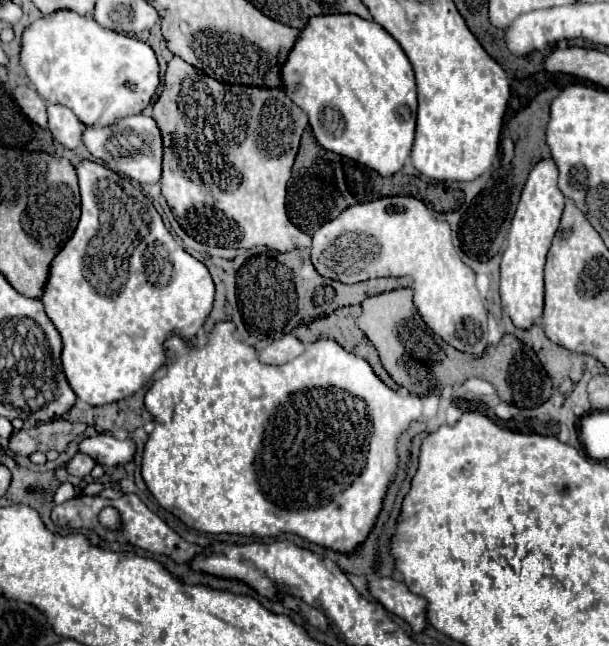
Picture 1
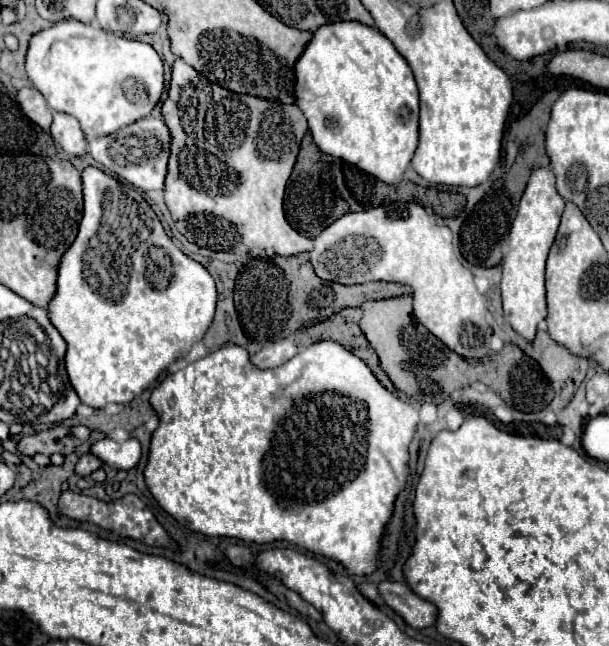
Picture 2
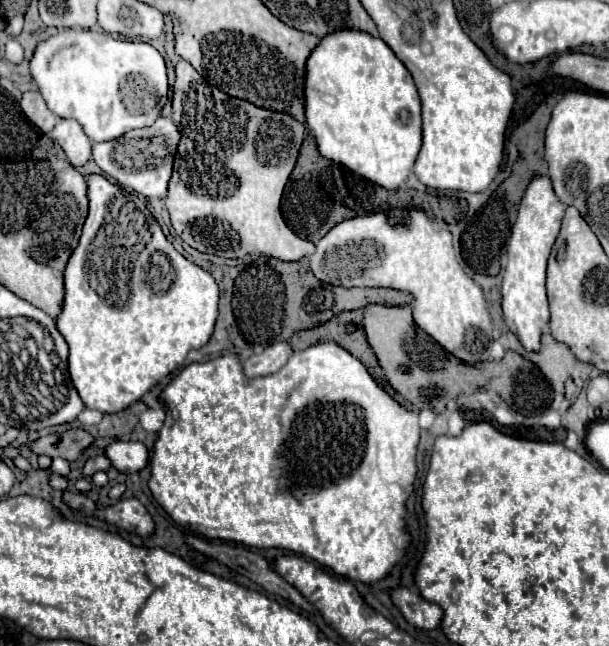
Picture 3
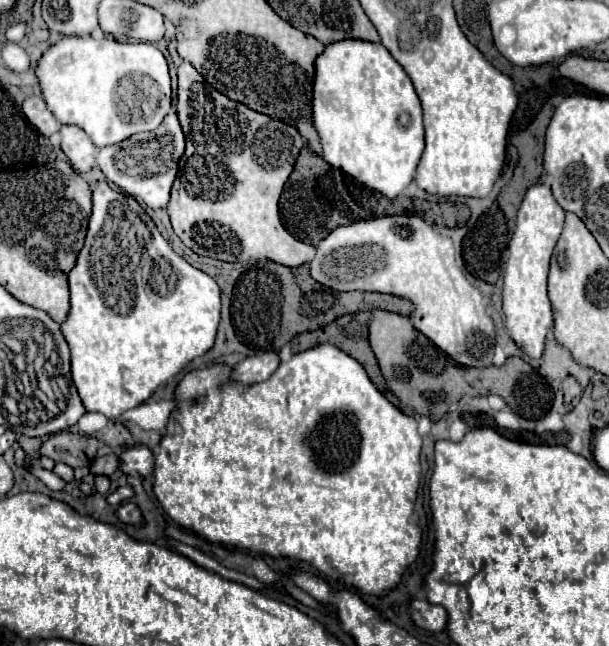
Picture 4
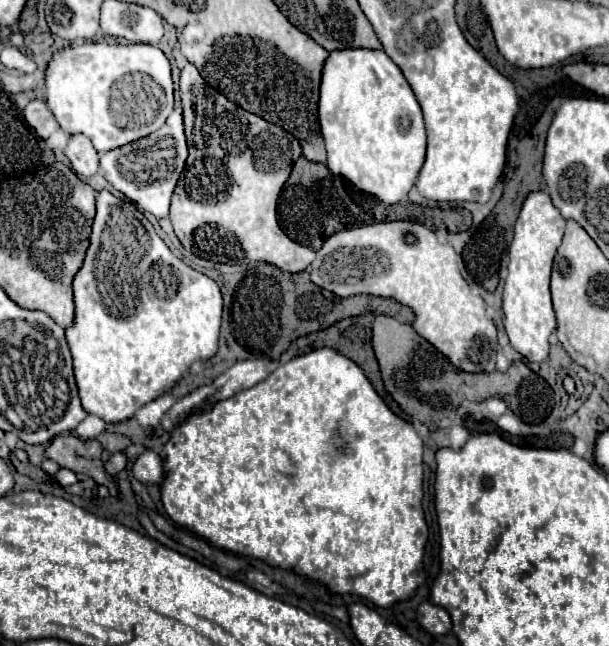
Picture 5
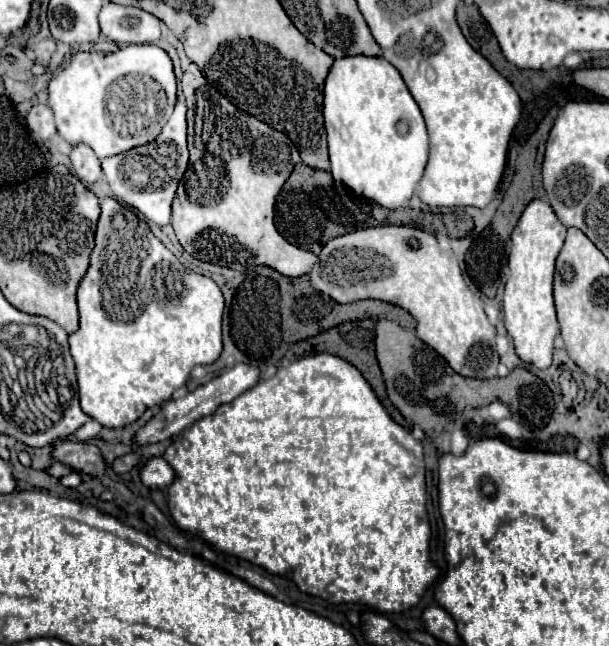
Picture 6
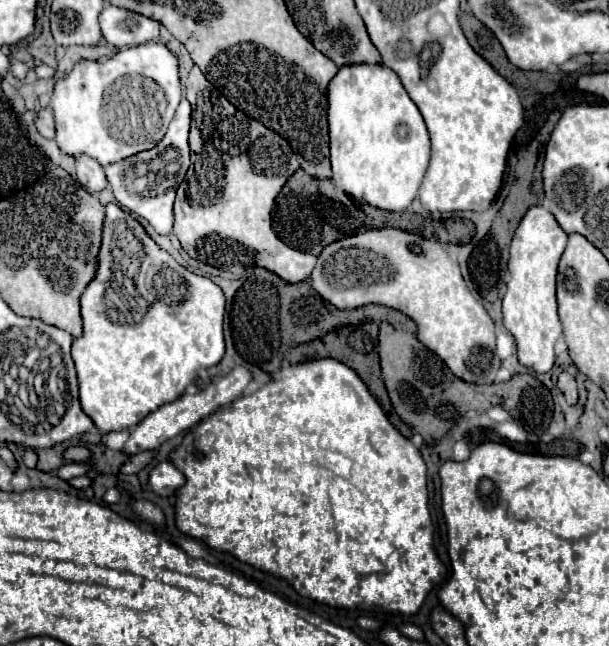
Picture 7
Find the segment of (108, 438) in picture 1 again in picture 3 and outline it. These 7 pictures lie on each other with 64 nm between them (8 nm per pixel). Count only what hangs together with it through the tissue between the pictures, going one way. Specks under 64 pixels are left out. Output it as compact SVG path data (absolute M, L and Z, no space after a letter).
M112 440L106 448L104 454L110 458L112 466L124 474L130 472L138 472L146 466L148 462L148 450L142 442L134 442L134 440Z

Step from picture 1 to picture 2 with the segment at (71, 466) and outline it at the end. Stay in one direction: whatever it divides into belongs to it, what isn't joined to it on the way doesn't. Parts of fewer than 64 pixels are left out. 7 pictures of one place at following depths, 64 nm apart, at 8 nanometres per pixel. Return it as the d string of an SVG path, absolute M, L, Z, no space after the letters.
M84 454L84 456L80 456L78 458L78 462L76 462L76 466L74 466L74 472L78 474L78 476L90 476L96 468L100 468L102 466L102 462L100 462L100 458L96 458L96 456L92 456L92 454Z

